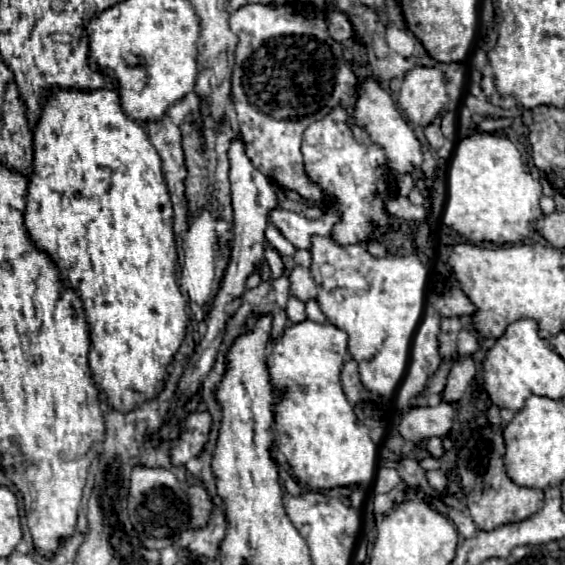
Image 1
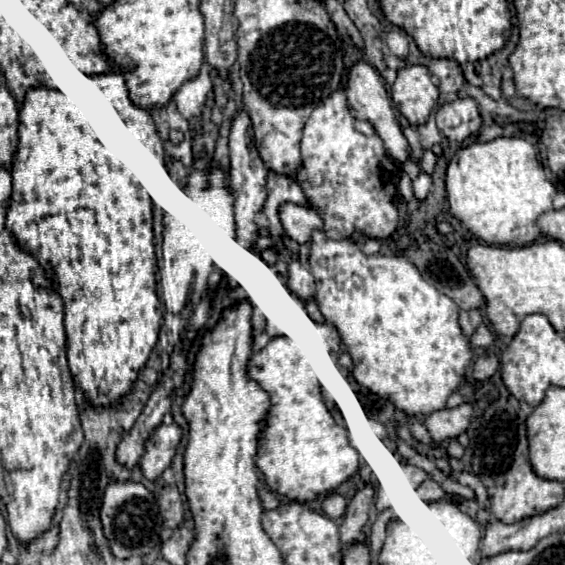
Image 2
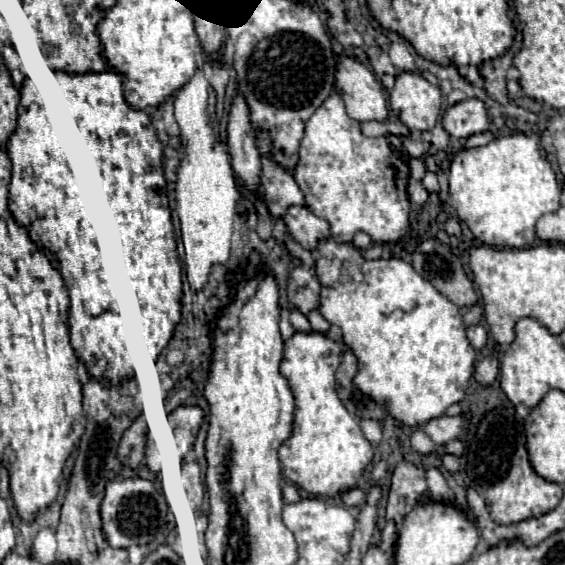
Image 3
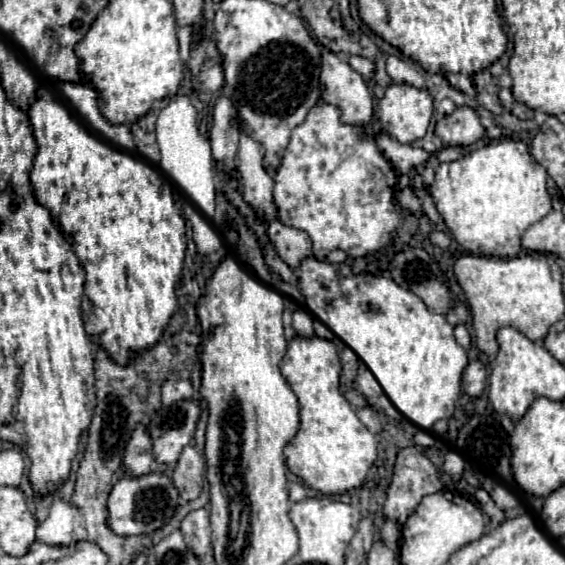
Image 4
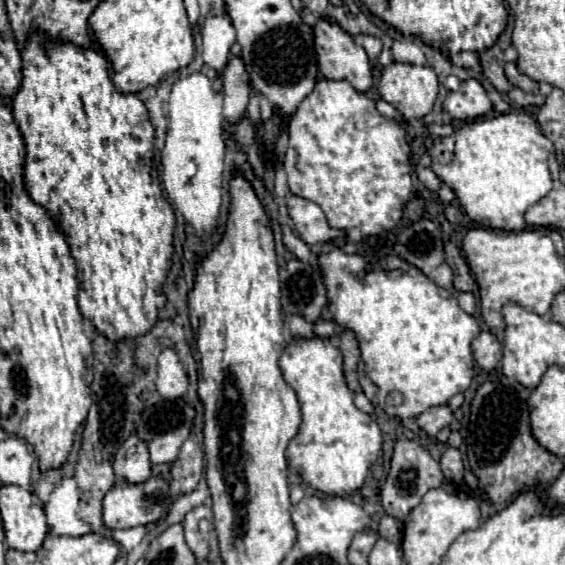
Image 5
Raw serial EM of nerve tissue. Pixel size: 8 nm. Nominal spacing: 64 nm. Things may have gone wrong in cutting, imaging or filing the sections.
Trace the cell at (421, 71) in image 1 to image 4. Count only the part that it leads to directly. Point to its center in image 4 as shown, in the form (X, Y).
(405, 113)

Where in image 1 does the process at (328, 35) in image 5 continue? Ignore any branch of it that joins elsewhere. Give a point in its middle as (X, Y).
(374, 110)

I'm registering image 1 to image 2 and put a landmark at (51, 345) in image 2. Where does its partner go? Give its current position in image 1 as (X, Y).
(71, 335)

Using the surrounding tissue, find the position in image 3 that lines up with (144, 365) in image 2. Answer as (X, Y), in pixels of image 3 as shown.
(170, 347)

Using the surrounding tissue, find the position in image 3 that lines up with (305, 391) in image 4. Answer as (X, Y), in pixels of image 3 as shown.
(305, 396)

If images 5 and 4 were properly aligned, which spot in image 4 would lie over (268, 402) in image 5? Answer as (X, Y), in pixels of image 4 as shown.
(269, 408)

